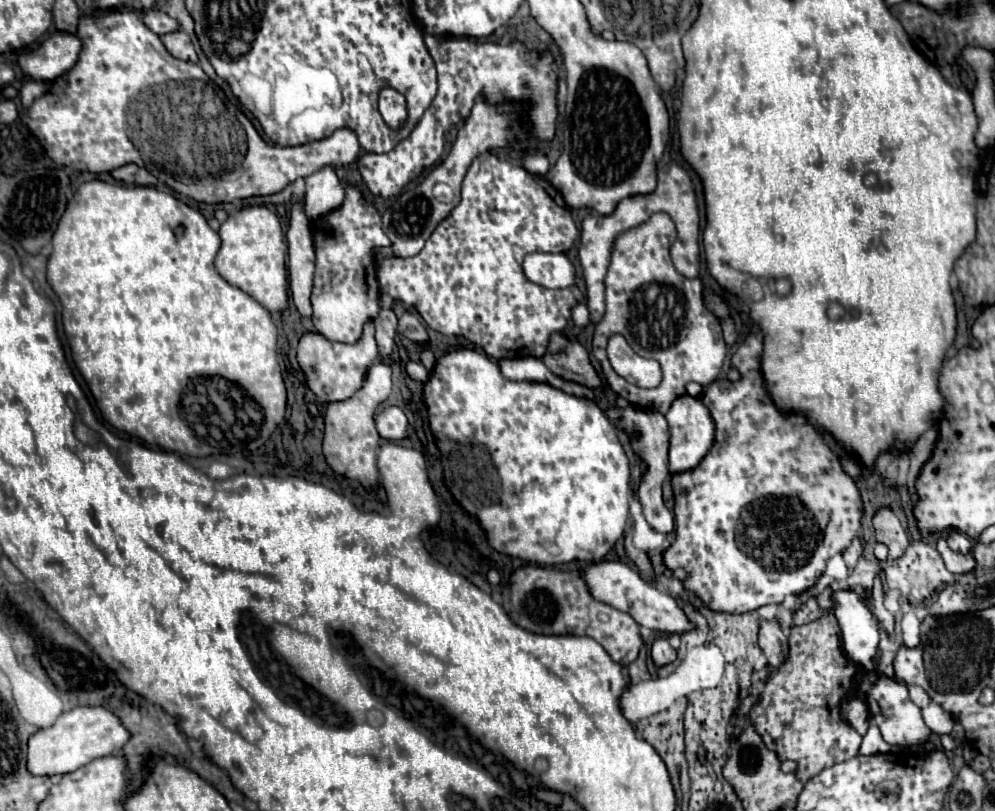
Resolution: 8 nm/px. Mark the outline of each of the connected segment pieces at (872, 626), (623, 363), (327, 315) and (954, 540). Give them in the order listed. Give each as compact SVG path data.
M838 590L832 594L834 602L834 616L838 618L838 624L842 628L842 648L846 656L860 664L866 670L876 670L876 652L878 652L878 640L880 640L880 624L872 610L872 592L870 590Z
M616 334L608 342L608 360L618 376L626 382L636 384L638 388L656 388L662 380L660 364L652 358L642 358L624 340L624 336Z
M344 184L344 190L344 204L310 224L316 250L316 272L310 302L314 308L312 322L324 338L354 344L362 336L364 322L374 320L380 312L374 248L384 248L392 242L382 230L380 212L366 202L364 194L352 184Z
M950 530L950 532L948 532L948 536L946 536L946 540L948 540L948 546L950 546L952 550L962 552L962 554L968 554L968 552L970 552L970 548L974 546L974 544L972 544L972 540L970 540L966 534L958 532L958 530Z

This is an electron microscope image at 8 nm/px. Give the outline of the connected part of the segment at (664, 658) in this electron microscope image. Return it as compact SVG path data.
M656 638L652 644L652 650L650 650L650 656L652 656L654 666L662 668L662 666L672 664L676 660L676 650L668 644L666 638Z

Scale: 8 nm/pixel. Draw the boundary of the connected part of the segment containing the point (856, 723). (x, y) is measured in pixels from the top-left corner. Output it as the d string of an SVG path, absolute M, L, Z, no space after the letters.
M854 698L854 700L848 700L842 704L842 712L844 712L844 718L856 728L856 732L860 734L866 734L866 728L868 728L868 706L866 702Z

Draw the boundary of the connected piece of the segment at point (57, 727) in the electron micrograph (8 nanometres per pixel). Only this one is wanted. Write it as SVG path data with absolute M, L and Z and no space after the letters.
M74 708L58 716L54 726L38 730L28 740L26 768L32 776L56 776L68 774L100 756L120 752L130 734L122 728L118 718L106 708Z

